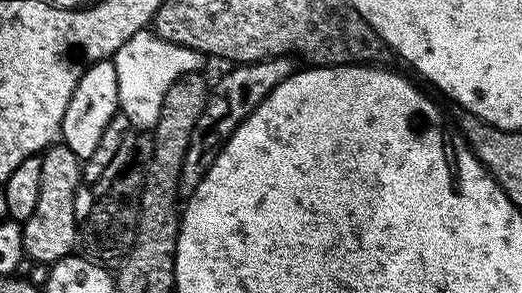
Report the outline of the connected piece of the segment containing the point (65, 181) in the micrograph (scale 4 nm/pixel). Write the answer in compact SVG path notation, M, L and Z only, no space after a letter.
M54 142L45 149L41 156L43 171L39 177L39 202L31 218L21 224L23 250L38 265L48 266L70 255L79 244L79 223L74 215L75 194L83 184L83 162L64 142Z

